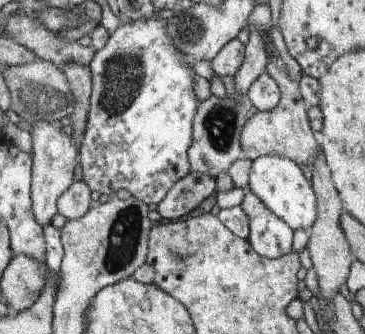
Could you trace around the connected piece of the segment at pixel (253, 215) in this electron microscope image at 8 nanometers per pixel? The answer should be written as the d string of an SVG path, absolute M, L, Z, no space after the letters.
M249 187L244 190L241 207L249 220L249 243L260 255L280 258L292 251L293 230L278 218Z

